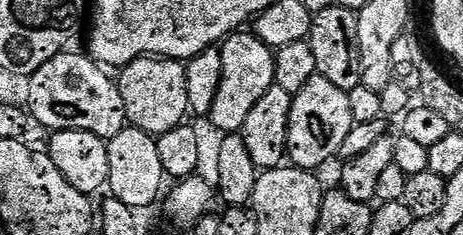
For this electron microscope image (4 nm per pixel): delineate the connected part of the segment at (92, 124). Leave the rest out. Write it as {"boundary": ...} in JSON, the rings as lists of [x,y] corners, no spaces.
{"boundary":[[[69,54],[53,57],[30,76],[25,87],[26,106],[40,128],[47,130],[48,127],[48,132],[80,131],[110,141],[129,125],[118,82],[110,79],[107,76],[110,74],[90,54]]]}

